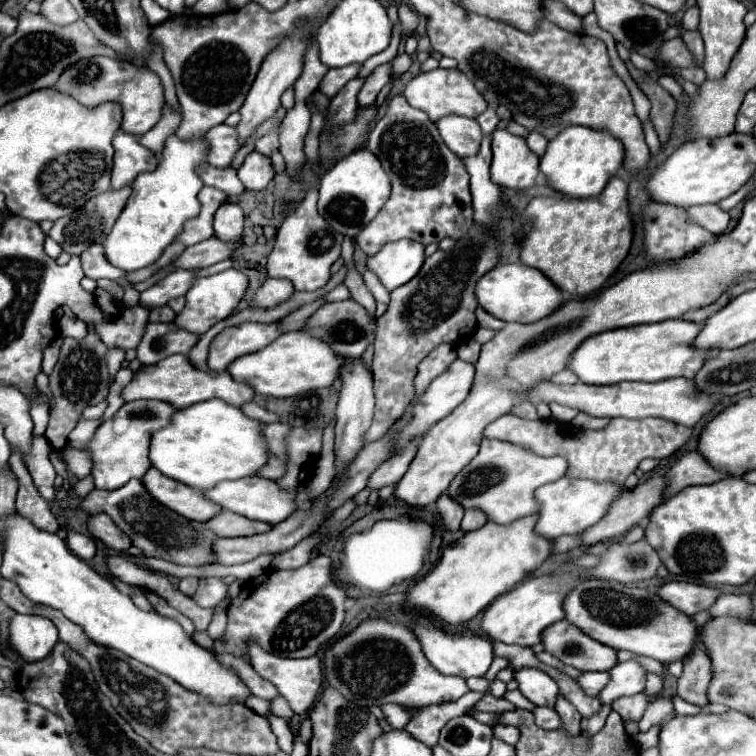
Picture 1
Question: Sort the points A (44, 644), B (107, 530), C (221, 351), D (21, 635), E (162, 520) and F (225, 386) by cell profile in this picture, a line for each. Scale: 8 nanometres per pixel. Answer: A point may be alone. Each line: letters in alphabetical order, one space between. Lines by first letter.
A D
B
C
E
F

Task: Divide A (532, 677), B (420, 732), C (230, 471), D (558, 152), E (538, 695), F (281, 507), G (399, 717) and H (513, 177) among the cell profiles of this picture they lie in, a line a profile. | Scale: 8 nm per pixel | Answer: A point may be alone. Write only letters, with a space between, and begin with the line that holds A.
A E
B
C
D
F
G
H

